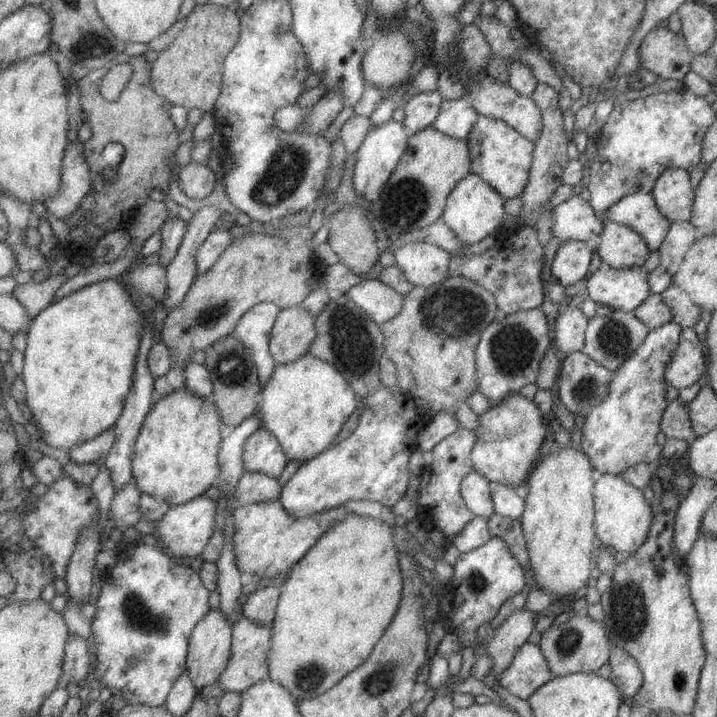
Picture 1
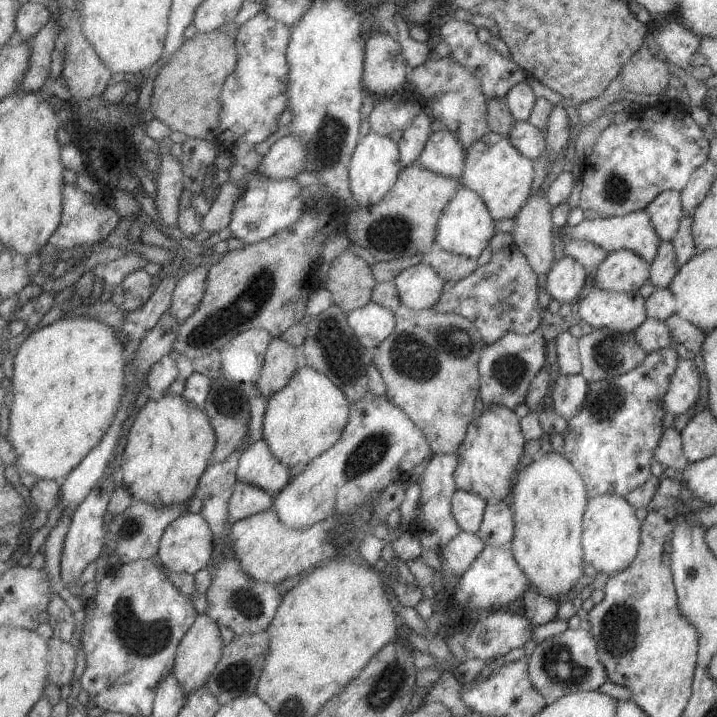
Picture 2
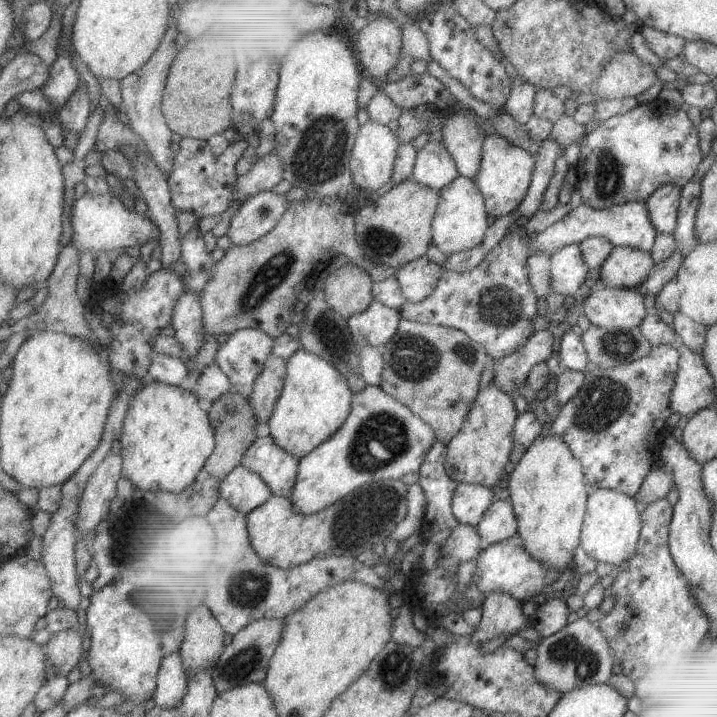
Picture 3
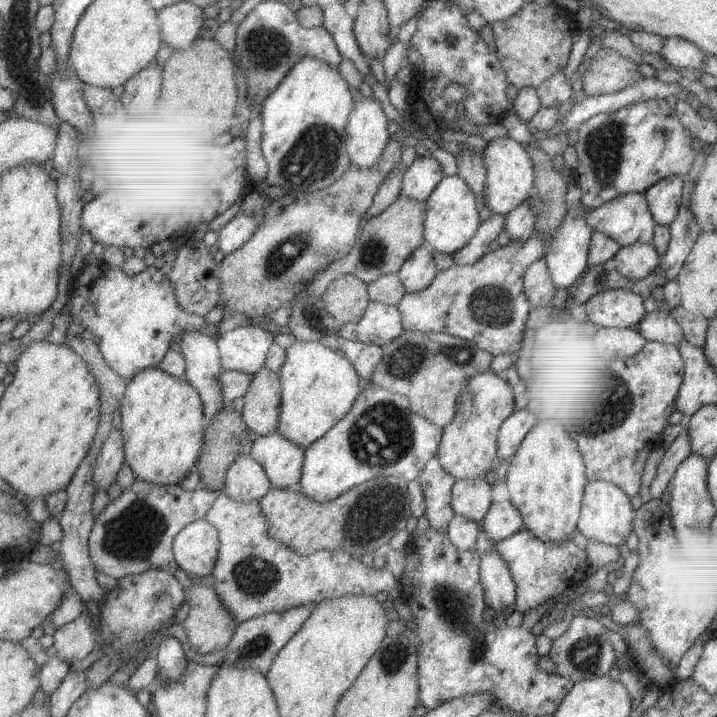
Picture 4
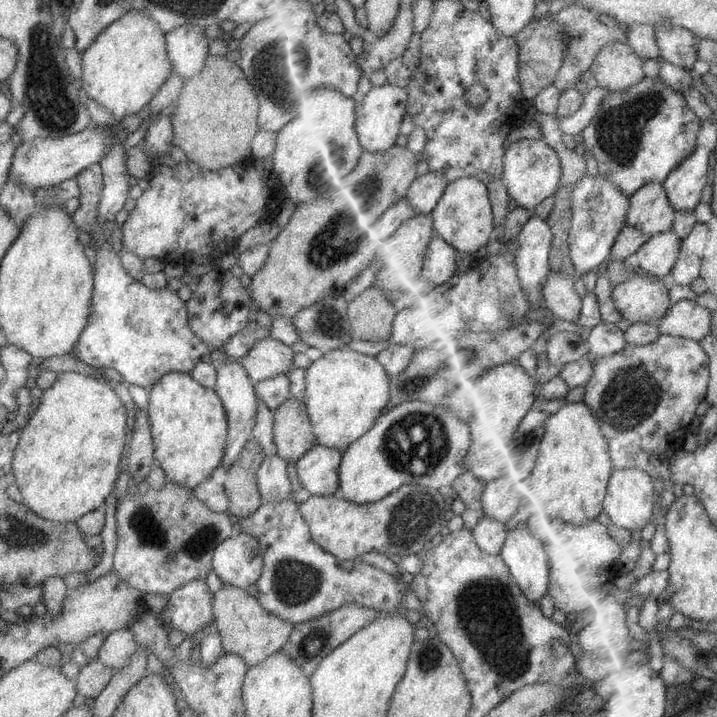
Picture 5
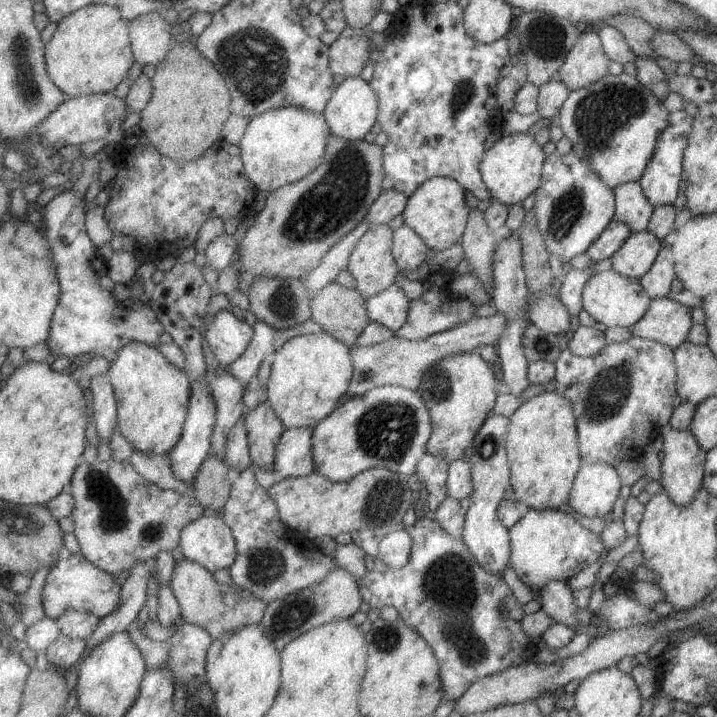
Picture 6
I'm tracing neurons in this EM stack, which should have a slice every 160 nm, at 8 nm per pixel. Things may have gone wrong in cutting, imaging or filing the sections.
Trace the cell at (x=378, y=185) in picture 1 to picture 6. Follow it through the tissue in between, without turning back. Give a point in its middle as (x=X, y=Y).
(x=353, y=112)

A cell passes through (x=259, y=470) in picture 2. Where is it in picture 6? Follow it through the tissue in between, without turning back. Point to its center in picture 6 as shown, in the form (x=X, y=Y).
(x=296, y=459)

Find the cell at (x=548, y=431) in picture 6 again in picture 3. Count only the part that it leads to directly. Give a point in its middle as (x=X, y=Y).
(x=547, y=490)

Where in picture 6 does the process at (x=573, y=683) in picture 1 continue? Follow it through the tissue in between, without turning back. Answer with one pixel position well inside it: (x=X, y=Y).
(x=608, y=700)

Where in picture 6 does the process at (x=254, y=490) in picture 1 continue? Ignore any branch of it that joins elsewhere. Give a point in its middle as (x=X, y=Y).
(x=239, y=459)

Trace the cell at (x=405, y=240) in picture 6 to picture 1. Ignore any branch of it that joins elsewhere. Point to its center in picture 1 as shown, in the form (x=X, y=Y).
(x=425, y=263)

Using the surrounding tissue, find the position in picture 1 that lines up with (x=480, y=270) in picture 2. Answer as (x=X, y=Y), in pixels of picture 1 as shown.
(x=488, y=246)

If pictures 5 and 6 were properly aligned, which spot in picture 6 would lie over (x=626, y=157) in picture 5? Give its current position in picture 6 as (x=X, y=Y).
(x=606, y=161)

